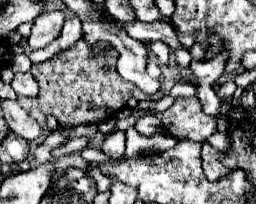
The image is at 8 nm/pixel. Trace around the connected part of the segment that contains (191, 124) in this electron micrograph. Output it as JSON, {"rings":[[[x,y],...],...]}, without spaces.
{"rings":[[[196,96],[192,98],[176,98],[176,102],[156,114],[164,128],[178,140],[194,140],[194,142],[206,142],[212,134],[216,134],[216,116],[204,114],[200,102]]]}

